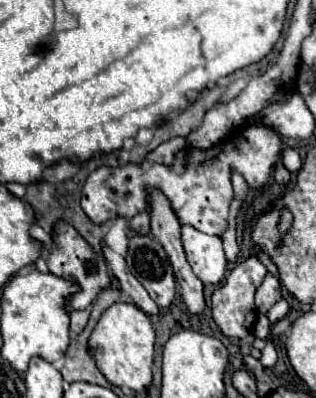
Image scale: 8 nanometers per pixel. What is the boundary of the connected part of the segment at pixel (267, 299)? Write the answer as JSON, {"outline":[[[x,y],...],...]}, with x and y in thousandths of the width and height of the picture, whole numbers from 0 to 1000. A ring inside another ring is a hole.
{"outline":[[[845,688],[832,714],[813,724],[813,739],[807,739],[807,769],[826,789],[845,789],[845,779],[877,759],[889,754],[889,709],[883,698],[870,698],[864,688]]]}

